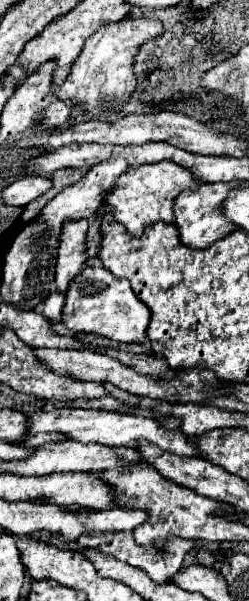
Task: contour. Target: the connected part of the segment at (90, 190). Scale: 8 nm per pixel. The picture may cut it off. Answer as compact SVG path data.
M109 159L109 161L103 161L99 165L93 165L81 181L73 183L71 187L65 187L61 193L57 193L39 213L39 219L43 221L43 225L47 225L47 233L51 237L59 239L59 233L61 233L61 227L65 221L77 221L77 219L91 217L101 207L105 191L111 189L113 183L117 181L117 177L125 171L127 171L127 163L123 159Z

